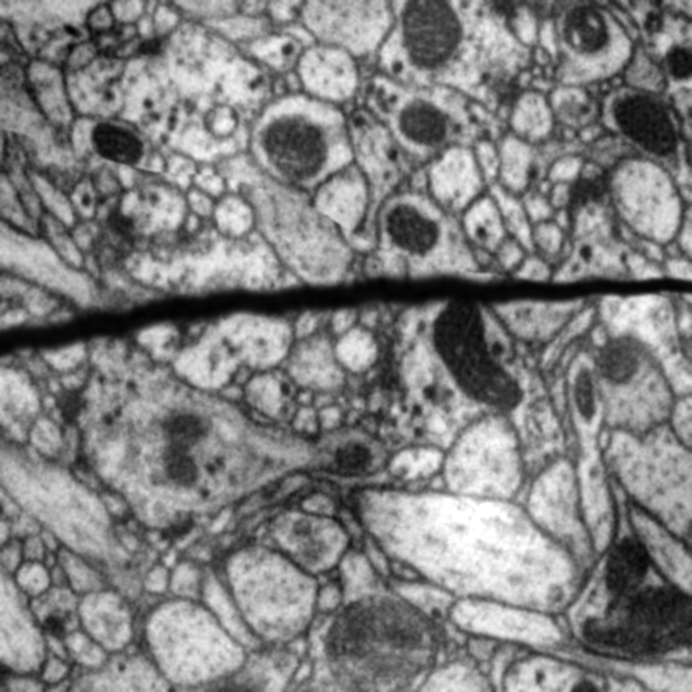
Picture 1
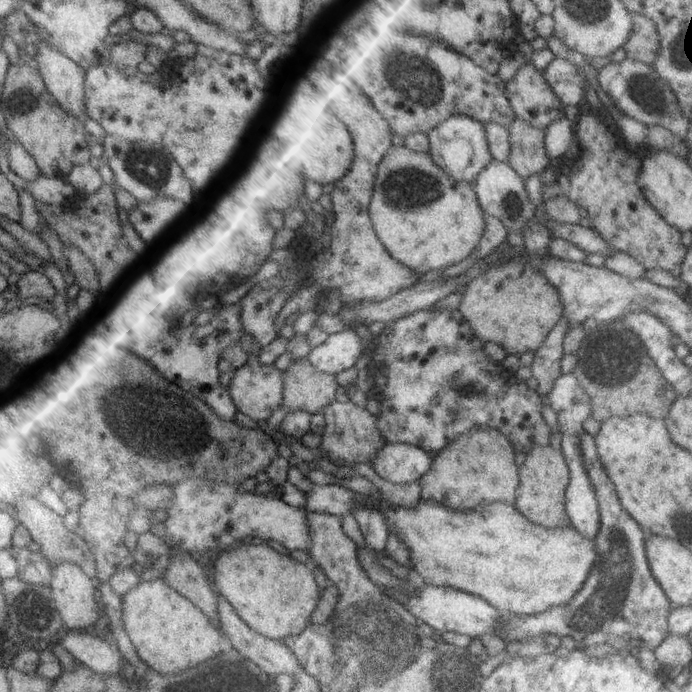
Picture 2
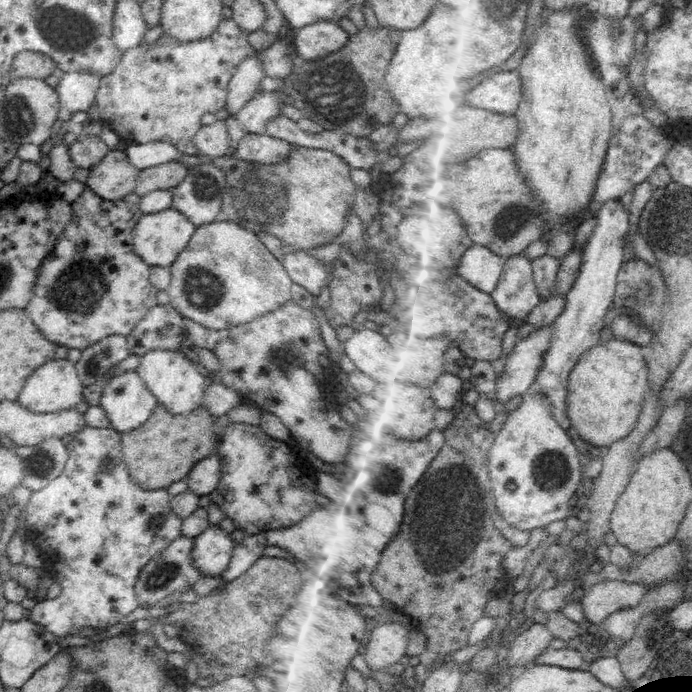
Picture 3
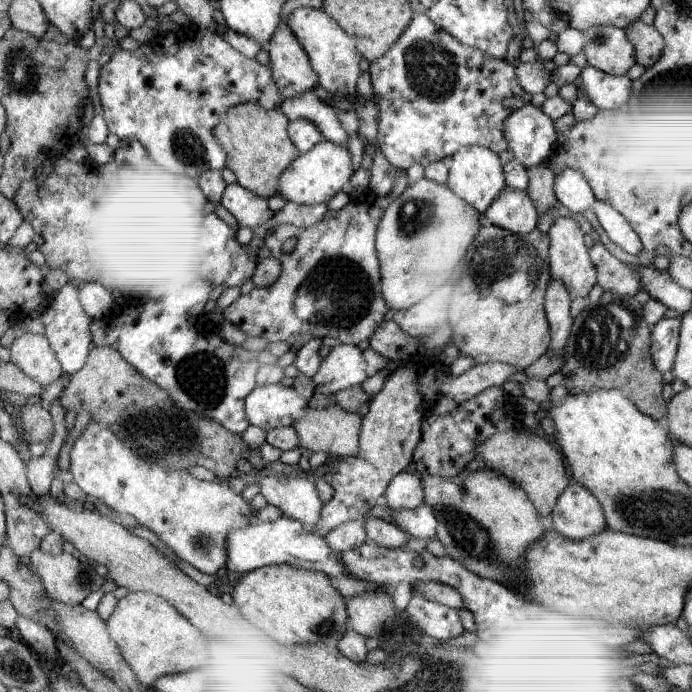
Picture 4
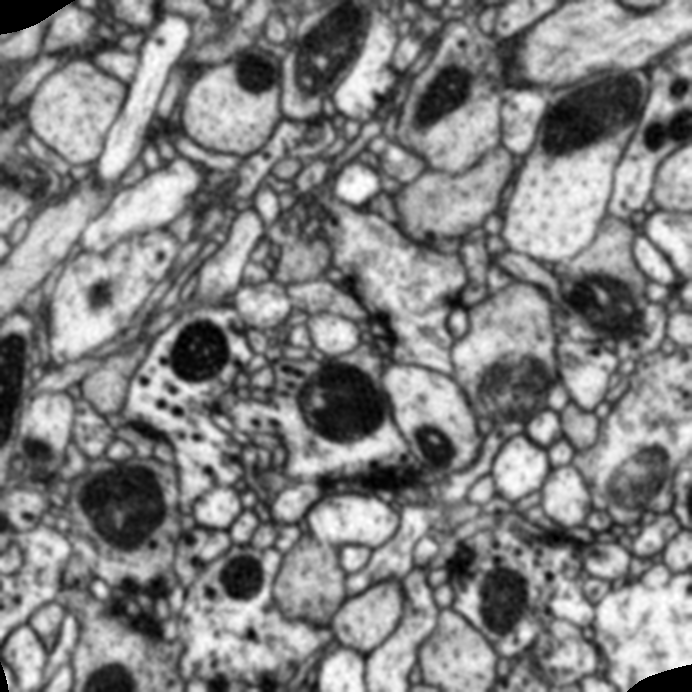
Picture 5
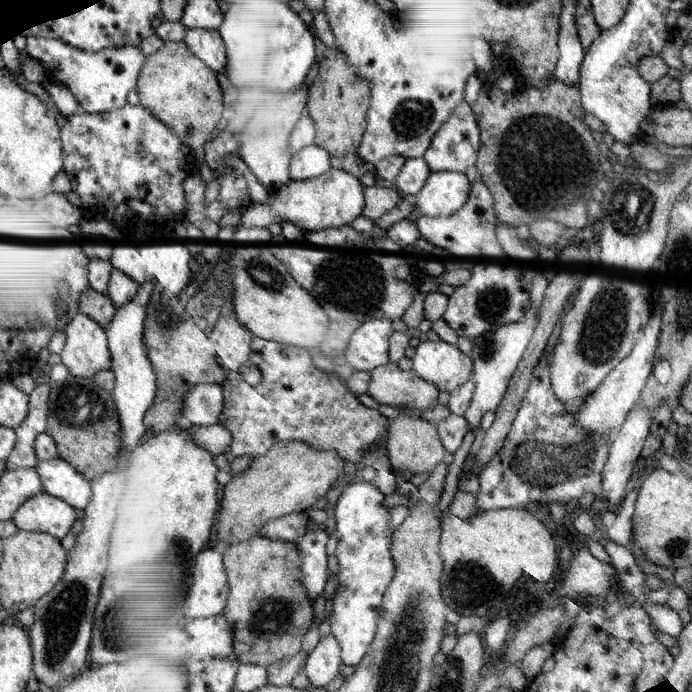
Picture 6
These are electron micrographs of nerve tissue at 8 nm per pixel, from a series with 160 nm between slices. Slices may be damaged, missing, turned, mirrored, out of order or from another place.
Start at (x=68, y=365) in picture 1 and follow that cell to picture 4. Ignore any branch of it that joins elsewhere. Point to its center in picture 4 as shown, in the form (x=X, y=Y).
(x=32, y=353)

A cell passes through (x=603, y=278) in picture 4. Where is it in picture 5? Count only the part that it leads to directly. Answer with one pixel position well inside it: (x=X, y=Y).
(x=648, y=338)

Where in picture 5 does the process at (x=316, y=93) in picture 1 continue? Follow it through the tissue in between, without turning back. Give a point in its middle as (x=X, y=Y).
(x=388, y=667)

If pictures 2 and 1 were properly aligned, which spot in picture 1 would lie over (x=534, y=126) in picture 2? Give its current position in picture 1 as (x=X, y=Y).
(x=531, y=157)

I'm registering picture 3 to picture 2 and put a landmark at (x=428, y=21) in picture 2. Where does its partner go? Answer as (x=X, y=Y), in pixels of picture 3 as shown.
(x=41, y=268)

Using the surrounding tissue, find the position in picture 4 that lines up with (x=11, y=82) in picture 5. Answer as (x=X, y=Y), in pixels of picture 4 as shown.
(x=92, y=688)

